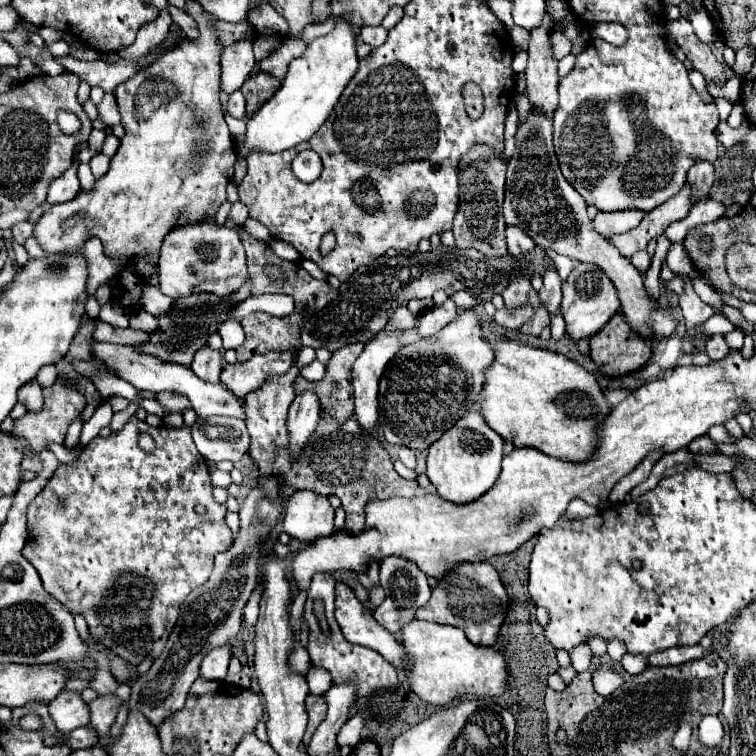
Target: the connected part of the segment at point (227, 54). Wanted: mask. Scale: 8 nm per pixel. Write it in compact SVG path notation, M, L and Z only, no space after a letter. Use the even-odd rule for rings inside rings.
M250 39L224 47L222 51L222 91L230 95L232 91L240 89L246 77L252 73L254 63L256 61L254 61Z

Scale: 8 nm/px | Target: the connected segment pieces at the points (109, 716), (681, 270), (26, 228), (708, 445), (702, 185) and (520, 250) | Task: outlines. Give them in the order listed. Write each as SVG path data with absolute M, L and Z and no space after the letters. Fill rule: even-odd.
M106 695L106 697L94 699L92 703L88 703L88 707L90 707L90 729L96 731L100 737L106 737L118 713L120 701L112 695Z
M674 243L668 251L668 257L666 257L666 265L674 271L674 275L688 275L688 277L694 277L698 273L698 269L694 267L694 263L690 261L686 249L682 243Z
M30 221L16 223L16 225L12 227L12 235L14 235L14 239L16 239L18 243L24 243L24 241L32 235L32 229L34 229L34 223L30 223Z
M700 437L700 439L694 439L690 445L688 445L688 449L692 451L692 453L716 453L716 445L710 441L710 437Z
M698 161L690 167L688 171L688 183L694 185L694 197L702 197L708 195L708 191L712 189L716 177L714 177L714 165L710 161Z
M508 225L508 229L506 229L506 243L508 243L508 251L514 257L530 253L536 247L536 243L518 225Z

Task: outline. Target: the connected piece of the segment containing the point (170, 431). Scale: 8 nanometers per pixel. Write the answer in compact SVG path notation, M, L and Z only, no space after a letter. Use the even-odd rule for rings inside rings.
M134 415L134 417L130 417L130 421L120 431L114 431L110 437L94 437L82 449L76 465L72 465L72 467L60 465L54 471L54 475L48 479L46 487L34 497L34 501L28 507L28 543L26 543L22 553L36 567L36 571L38 571L42 583L44 583L44 589L52 597L62 601L66 605L66 609L70 609L70 613L82 613L84 615L84 619L88 623L88 629L90 629L90 635L96 641L104 641L104 645L108 649L112 649L114 653L118 653L122 659L126 659L132 665L138 665L144 657L158 657L162 653L162 649L166 645L166 639L170 635L170 629L174 629L174 621L178 619L180 605L184 603L186 595L192 589L196 589L198 585L208 581L216 553L228 551L232 547L234 539L232 539L232 531L230 531L230 527L226 525L226 519L224 519L226 513L228 513L226 505L218 503L212 497L212 483L210 483L208 465L206 465L206 459L198 453L194 441L192 441L190 427L188 425L182 425L182 427L166 427L166 425L150 427L146 421L140 421ZM142 433L150 435L154 439L154 445L156 445L154 451L146 453L138 445L138 437ZM198 503L206 505L206 509L208 509L206 515L198 515L194 511L194 507Z

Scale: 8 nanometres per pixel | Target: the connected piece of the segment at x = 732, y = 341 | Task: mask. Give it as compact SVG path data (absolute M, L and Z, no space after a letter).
M734 329L732 333L726 333L724 339L730 345L730 349L740 349L744 345L744 331L742 329Z

